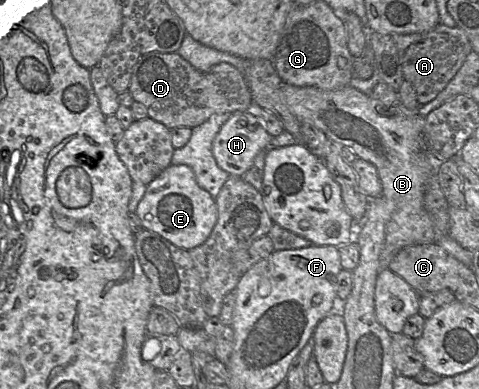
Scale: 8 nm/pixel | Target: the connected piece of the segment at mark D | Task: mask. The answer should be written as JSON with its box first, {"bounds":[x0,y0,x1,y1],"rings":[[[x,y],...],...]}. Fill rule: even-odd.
{"bounds":[129,52,254,130],"rings":[[[151,52],[140,57],[134,66],[129,92],[136,102],[142,103],[148,115],[169,130],[179,127],[195,128],[212,115],[246,111],[254,102],[244,75],[229,63],[219,63],[207,72],[200,72],[176,53]]]}

